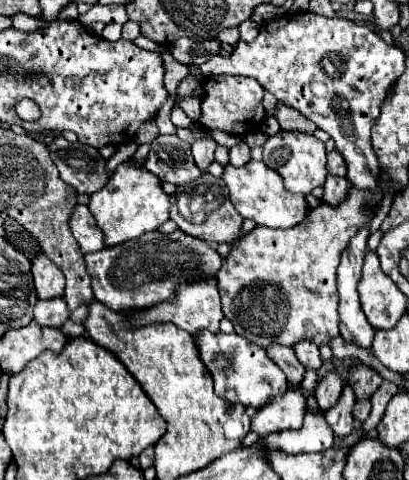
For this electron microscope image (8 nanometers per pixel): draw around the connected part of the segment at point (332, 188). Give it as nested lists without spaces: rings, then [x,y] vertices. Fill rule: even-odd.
[[[327,175],[327,181],[323,185],[325,189],[325,195],[323,195],[323,201],[337,207],[339,203],[345,201],[347,193],[349,193],[349,181],[345,177],[333,177],[333,175]]]

